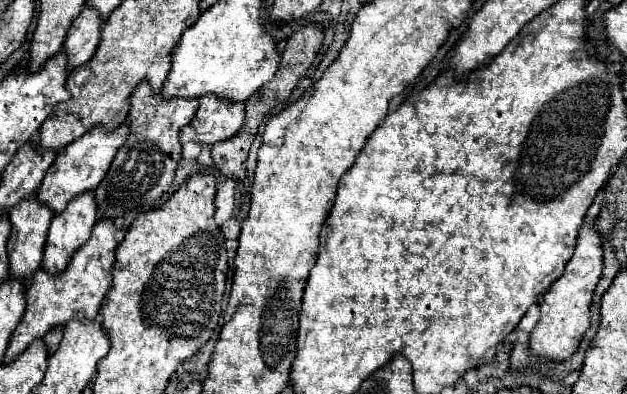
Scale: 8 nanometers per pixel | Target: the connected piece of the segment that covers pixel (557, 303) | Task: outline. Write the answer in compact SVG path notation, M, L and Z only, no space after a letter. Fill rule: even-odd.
M585 222L579 232L573 258L567 262L563 276L551 284L539 304L541 318L531 332L531 354L551 360L565 360L579 348L579 342L591 326L591 298L603 270L603 238L595 222Z

